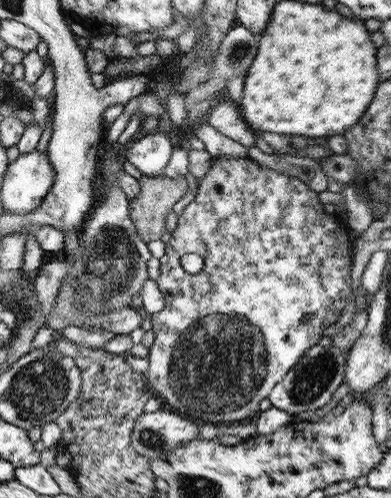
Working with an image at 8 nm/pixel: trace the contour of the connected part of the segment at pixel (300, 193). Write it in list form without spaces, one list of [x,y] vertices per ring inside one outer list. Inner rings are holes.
[[[257,147],[251,149],[252,156],[245,158],[233,158],[231,156],[219,156],[214,158],[210,172],[205,175],[205,177],[199,181],[198,193],[196,193],[195,199],[189,204],[186,205],[186,209],[184,209],[184,213],[178,217],[177,228],[174,232],[172,232],[172,237],[170,237],[170,241],[166,243],[166,254],[163,255],[160,261],[160,275],[158,280],[156,281],[159,287],[159,290],[162,292],[162,295],[165,297],[165,307],[159,313],[150,315],[152,319],[152,331],[155,335],[155,340],[152,347],[149,349],[149,368],[147,369],[146,375],[148,376],[148,385],[152,386],[152,389],[156,390],[156,393],[160,394],[160,399],[164,399],[170,407],[174,407],[174,409],[178,410],[178,413],[183,415],[185,418],[193,419],[200,423],[200,419],[202,421],[206,421],[206,423],[218,423],[218,421],[228,424],[230,421],[242,421],[242,419],[250,419],[250,417],[254,417],[256,413],[259,412],[258,404],[262,399],[266,399],[267,395],[272,391],[272,388],[275,387],[279,381],[284,379],[284,376],[287,375],[288,372],[291,371],[292,368],[302,359],[304,355],[306,355],[306,351],[312,348],[312,345],[316,345],[318,343],[325,342],[322,333],[324,330],[332,323],[336,322],[338,316],[344,308],[348,305],[348,301],[350,301],[350,297],[352,297],[352,277],[350,277],[350,269],[352,269],[352,249],[340,249],[340,245],[344,245],[344,243],[348,243],[348,239],[340,239],[340,235],[338,235],[338,231],[344,231],[340,225],[336,225],[336,220],[334,219],[322,219],[326,218],[326,213],[324,213],[324,209],[322,209],[322,203],[320,203],[320,199],[318,199],[318,192],[325,192],[327,186],[330,185],[326,176],[324,175],[323,169],[321,165],[316,163],[315,159],[302,157],[300,155],[295,154],[265,154]],[[196,253],[202,256],[204,260],[204,266],[199,273],[196,274],[188,274],[182,265],[180,264],[180,257],[182,255]]]

